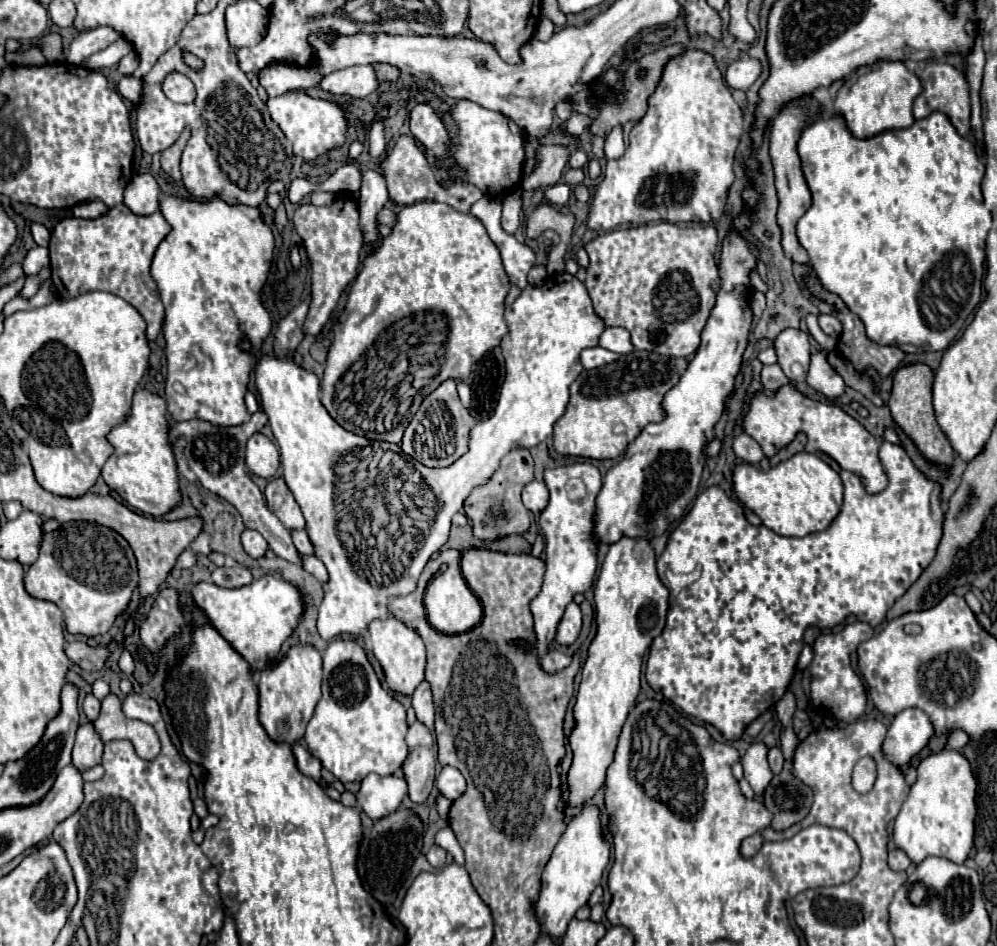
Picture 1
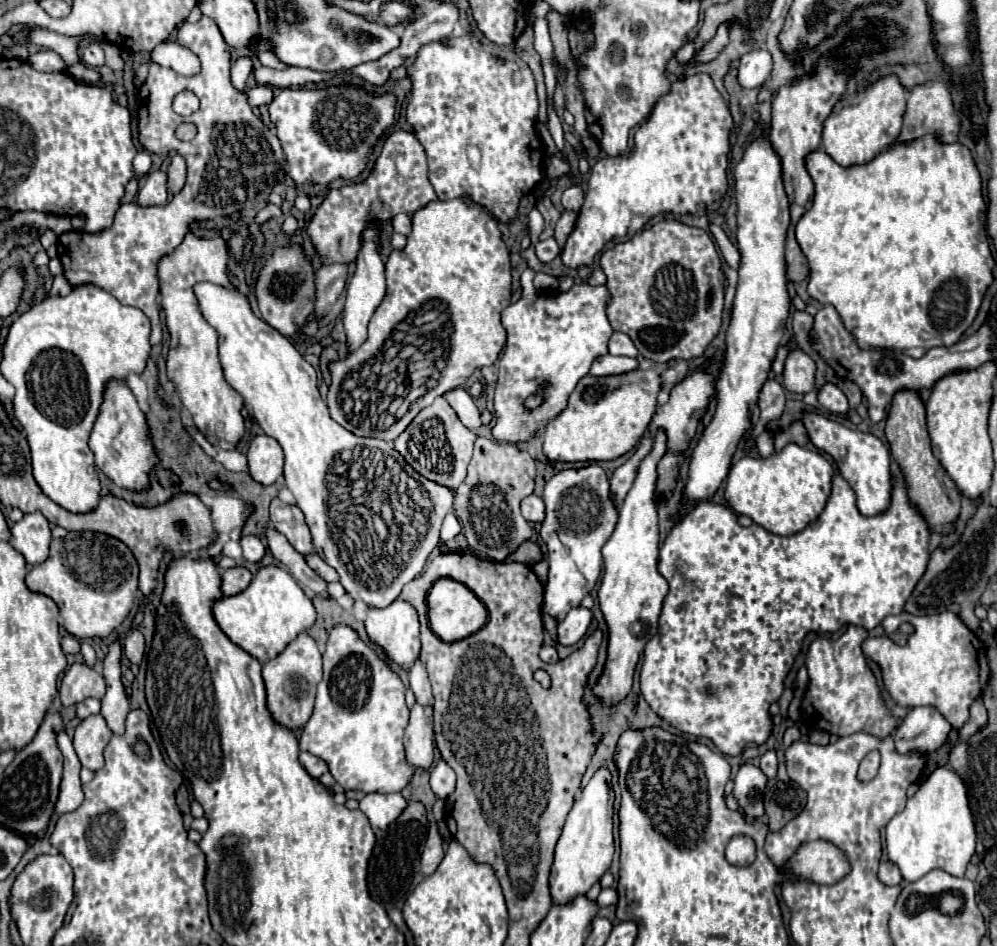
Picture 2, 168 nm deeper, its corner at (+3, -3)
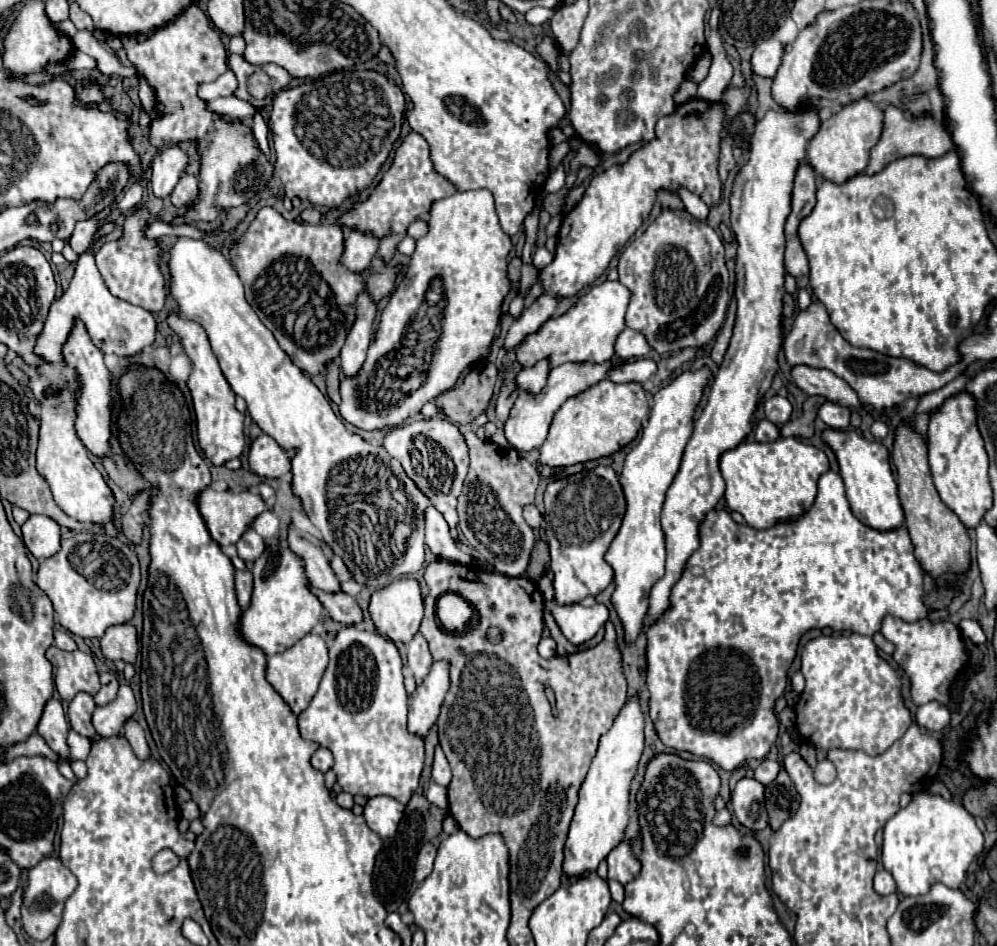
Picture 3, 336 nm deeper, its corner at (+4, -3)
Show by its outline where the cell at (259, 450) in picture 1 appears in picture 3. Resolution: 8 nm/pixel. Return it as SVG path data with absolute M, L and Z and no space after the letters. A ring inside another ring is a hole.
M260 434L250 446L250 470L262 478L280 478L288 474L290 460L292 452L284 452L284 448L268 434Z

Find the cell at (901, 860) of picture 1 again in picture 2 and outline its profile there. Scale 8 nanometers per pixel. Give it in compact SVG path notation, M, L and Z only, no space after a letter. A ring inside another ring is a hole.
M887 860L887 862L883 862L883 864L879 866L879 880L885 882L885 884L901 884L903 876L901 876L899 868L897 868L893 862Z

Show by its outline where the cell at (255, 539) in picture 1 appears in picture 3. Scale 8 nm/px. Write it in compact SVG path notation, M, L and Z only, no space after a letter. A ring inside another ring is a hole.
M248 530L248 532L236 542L236 548L238 548L238 556L240 556L244 562L254 562L254 560L264 552L264 540L262 540L254 530Z

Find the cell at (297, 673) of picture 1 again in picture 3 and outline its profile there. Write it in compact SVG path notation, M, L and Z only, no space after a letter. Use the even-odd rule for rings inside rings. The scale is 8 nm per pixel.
M310 632L302 640L298 640L292 648L288 648L280 654L268 656L266 678L274 686L274 690L288 702L292 712L300 714L310 704L312 696L316 694L318 682L320 682L326 666L328 666L328 646L318 634Z

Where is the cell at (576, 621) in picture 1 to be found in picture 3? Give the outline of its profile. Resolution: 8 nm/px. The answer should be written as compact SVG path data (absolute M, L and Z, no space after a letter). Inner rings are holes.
M548 600L544 608L552 614L558 628L572 644L584 644L594 638L610 616L604 604L584 608L582 604L558 604L556 600Z

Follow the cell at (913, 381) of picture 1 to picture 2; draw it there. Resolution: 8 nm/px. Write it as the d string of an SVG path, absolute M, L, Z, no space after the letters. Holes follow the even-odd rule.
M905 388L893 396L891 408L887 412L885 436L889 440L893 458L903 470L911 502L919 508L919 512L925 516L925 520L933 530L951 532L953 522L961 508L961 498L959 490L955 488L955 482L947 476L947 470L939 464L939 460L935 460L931 452L931 440L925 424L925 404L917 390Z

